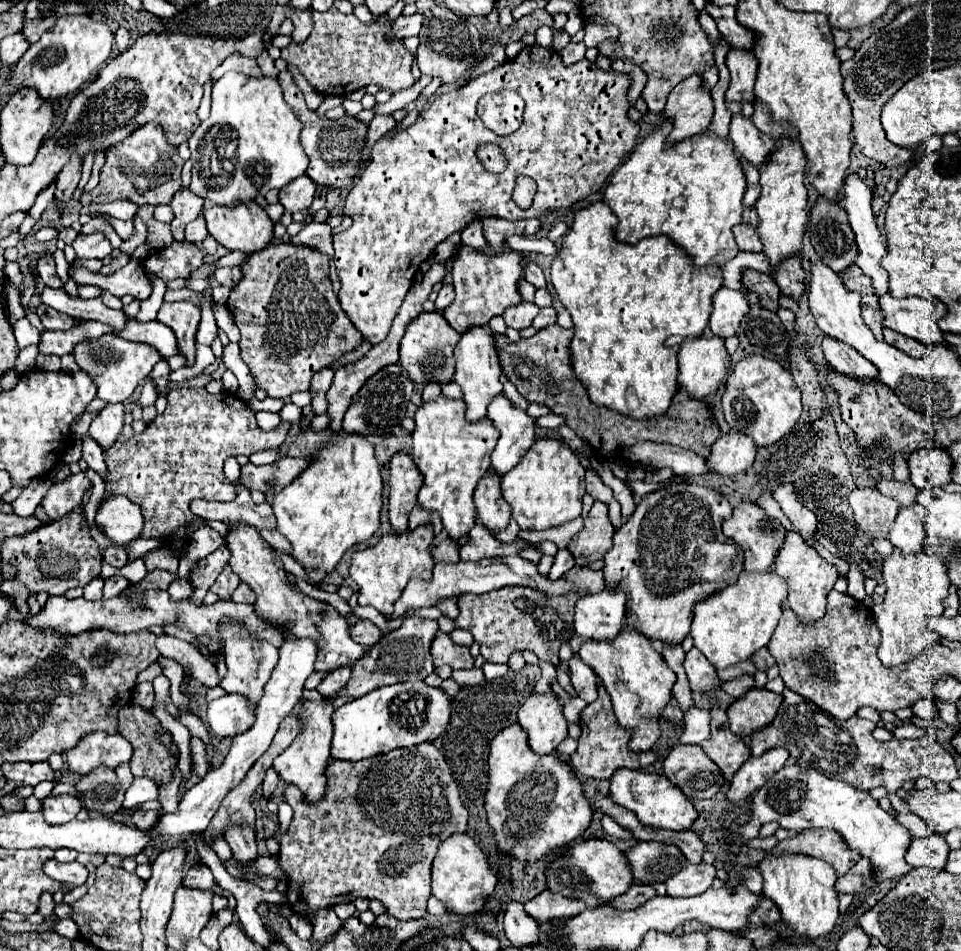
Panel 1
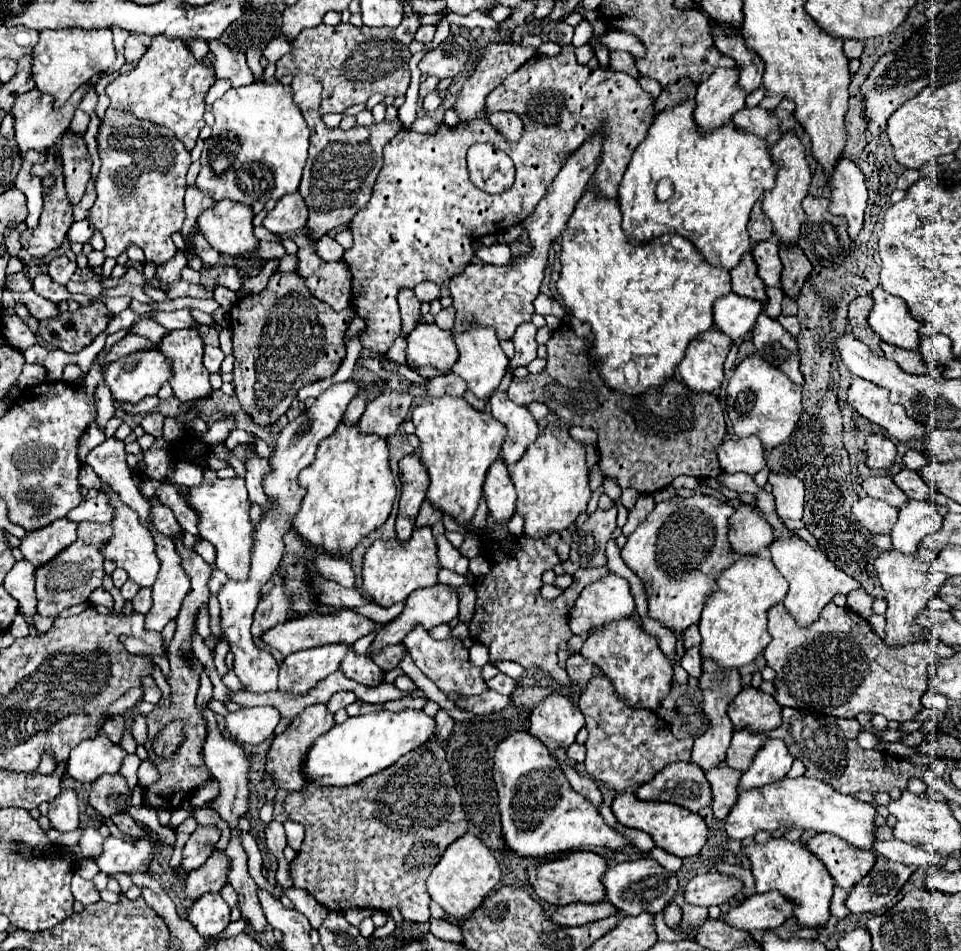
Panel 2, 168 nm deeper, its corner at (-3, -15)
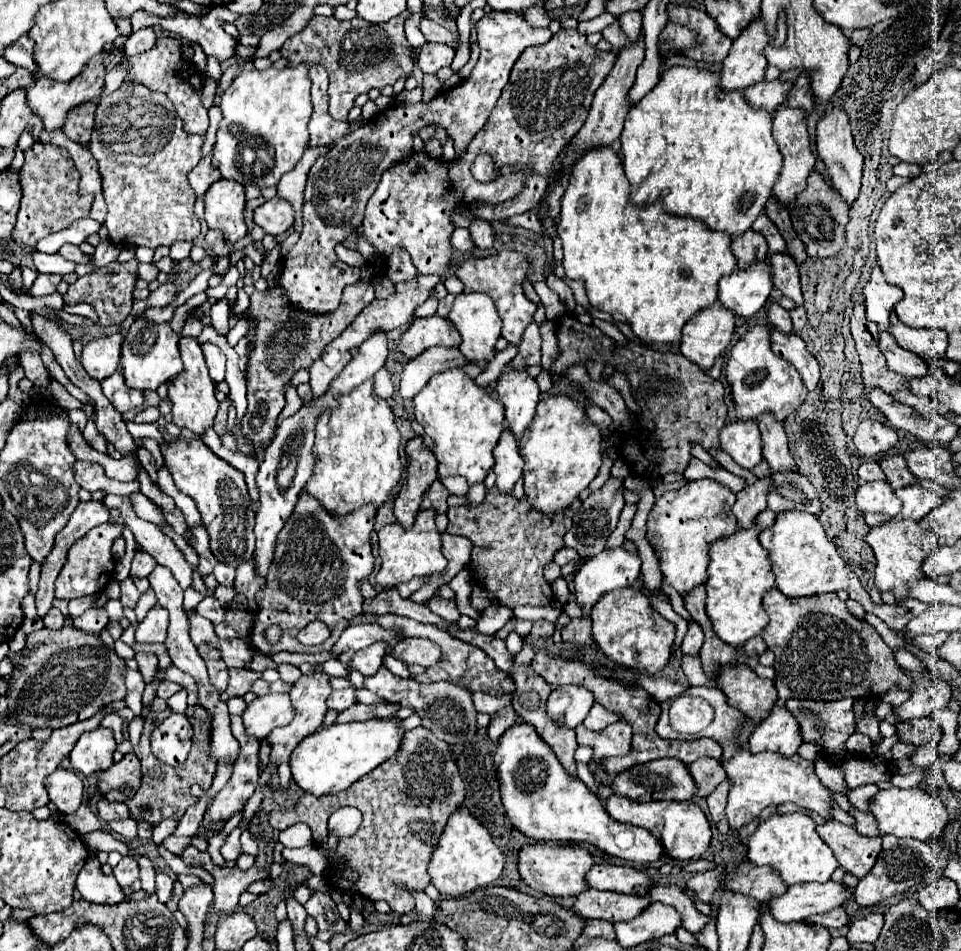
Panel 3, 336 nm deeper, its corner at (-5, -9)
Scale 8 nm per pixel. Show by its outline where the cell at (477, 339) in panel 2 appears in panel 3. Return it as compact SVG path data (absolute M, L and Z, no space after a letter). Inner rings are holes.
M461 292L461 294L455 296L453 308L451 308L447 318L455 324L455 328L459 330L459 334L463 338L463 342L459 346L463 356L469 358L473 364L485 368L489 364L489 360L497 354L495 352L495 342L501 336L501 318L497 314L497 308L495 308L493 300L487 294L481 294L481 292L471 292L471 294Z

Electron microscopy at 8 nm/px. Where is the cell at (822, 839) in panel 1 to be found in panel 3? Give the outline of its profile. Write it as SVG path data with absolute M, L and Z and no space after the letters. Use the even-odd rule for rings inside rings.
M837 820L817 826L817 834L833 850L839 866L859 880L869 874L881 852L881 836L861 836L853 826Z

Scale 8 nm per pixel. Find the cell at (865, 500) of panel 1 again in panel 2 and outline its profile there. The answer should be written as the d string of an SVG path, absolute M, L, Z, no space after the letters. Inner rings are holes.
M871 496L859 498L853 504L853 514L871 534L891 534L891 528L897 522L897 508Z

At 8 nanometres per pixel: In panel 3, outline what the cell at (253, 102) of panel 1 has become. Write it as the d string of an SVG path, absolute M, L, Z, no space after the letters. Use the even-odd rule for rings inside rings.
M299 64L295 68L267 68L267 70L241 70L231 86L223 92L221 110L223 120L217 130L213 164L221 170L223 178L237 180L239 184L257 184L259 188L275 186L279 178L293 170L301 160L309 132L307 122L311 120L311 98L309 98L309 72L311 64ZM243 146L251 146L253 156L243 154Z

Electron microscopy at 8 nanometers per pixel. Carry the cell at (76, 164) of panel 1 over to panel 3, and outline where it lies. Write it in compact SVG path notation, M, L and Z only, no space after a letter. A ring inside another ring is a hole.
M83 102L73 110L69 110L67 120L63 124L63 132L75 142L89 140L93 122L95 122L95 108L97 108L97 102Z

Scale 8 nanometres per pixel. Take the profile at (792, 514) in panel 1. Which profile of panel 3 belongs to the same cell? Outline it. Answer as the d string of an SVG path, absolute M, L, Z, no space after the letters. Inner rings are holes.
M765 412L757 418L761 436L763 436L763 458L769 462L773 472L791 472L795 466L793 456L787 448L787 434L783 428L783 422L777 420L773 414Z

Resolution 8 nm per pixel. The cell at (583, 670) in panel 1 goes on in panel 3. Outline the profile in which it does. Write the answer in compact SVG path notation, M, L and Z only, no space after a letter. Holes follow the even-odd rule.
M583 612L581 618L571 618L571 622L561 630L561 638L565 642L577 642L583 646L589 646L593 642L591 638L591 618Z

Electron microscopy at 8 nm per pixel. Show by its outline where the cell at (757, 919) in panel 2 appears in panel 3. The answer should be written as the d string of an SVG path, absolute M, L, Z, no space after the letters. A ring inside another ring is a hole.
M841 882L825 884L795 884L783 896L769 902L771 914L779 922L799 922L813 914L825 914L831 908L845 906L853 892Z

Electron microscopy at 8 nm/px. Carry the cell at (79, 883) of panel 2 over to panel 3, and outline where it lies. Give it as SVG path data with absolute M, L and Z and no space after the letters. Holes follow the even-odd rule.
M89 858L81 868L77 878L77 890L87 902L95 904L119 904L125 900L125 894L115 876L103 874L97 858Z

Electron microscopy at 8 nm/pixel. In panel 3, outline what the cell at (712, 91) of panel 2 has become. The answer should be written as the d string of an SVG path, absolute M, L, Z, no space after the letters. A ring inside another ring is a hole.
M781 12L779 14L779 20L777 20L777 34L771 36L767 30L765 30L765 22L757 16L749 26L747 30L743 30L743 34L739 38L733 40L733 46L729 50L729 56L723 60L723 72L721 72L721 88L723 90L745 90L747 86L753 86L755 82L761 82L765 78L765 68L767 68L767 58L761 54L763 48L767 44L773 44L773 46L781 46L787 38L787 20L785 20L785 14Z

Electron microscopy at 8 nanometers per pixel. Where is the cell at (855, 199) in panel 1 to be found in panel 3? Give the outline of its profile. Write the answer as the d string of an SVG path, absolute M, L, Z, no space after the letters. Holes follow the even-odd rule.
M831 108L827 114L823 114L823 118L817 124L817 136L815 136L815 144L817 144L817 152L823 158L827 172L831 176L833 188L837 188L837 192L845 198L845 202L853 202L859 196L859 188L861 188L861 168L863 168L863 156L859 154L859 150L855 148L853 136L851 136L851 128L849 128L849 118L841 108Z

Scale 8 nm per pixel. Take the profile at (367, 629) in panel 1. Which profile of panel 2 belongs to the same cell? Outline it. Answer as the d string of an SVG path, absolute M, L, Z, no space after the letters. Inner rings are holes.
M399 644L399 646L385 646L381 652L373 654L371 660L373 660L381 670L387 672L387 670L397 668L403 652L405 652L405 646L403 646L403 644Z

